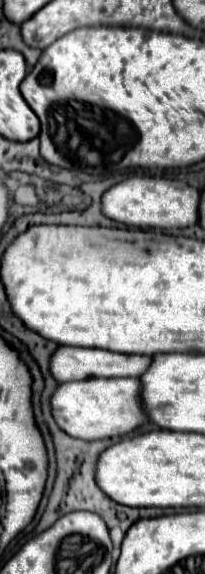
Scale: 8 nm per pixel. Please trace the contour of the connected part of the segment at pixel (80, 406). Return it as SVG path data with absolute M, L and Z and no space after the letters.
M118 377L118 379L82 379L82 381L68 381L60 383L50 397L52 417L56 425L76 439L106 439L116 435L126 435L134 431L138 425L146 423L142 407L138 403L138 389L140 381L132 377Z

